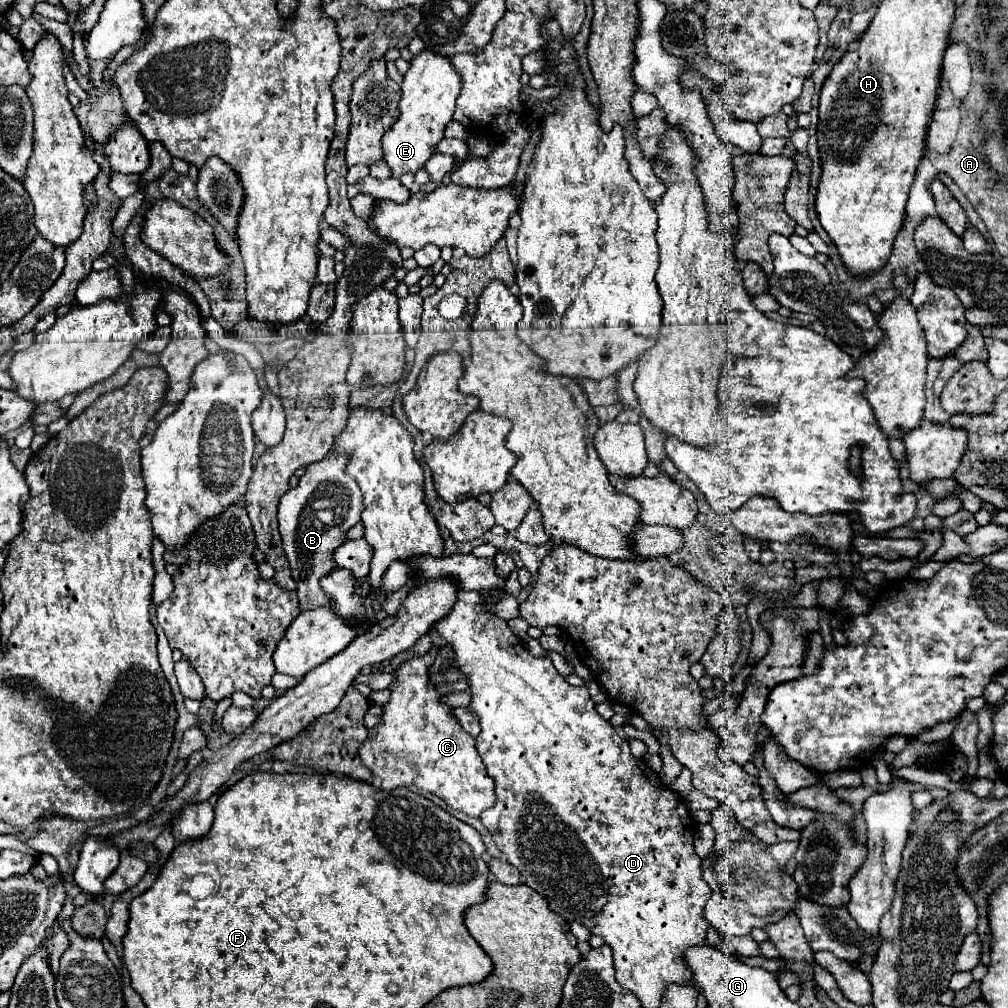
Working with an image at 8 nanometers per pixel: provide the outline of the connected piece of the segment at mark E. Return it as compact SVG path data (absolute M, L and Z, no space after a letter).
M421 51L411 59L411 69L401 83L399 119L389 131L383 133L383 161L389 165L395 179L405 173L417 173L435 155L435 145L443 139L445 125L455 111L455 99L461 89L461 79L455 73L451 61L433 51Z

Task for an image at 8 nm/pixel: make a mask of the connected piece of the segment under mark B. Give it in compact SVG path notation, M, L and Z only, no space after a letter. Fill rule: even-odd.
M327 455L323 461L309 465L307 473L299 479L297 489L289 489L279 503L279 533L297 583L297 597L303 611L329 605L329 599L319 587L319 579L337 567L331 557L333 549L343 543L345 531L361 521L361 517L345 517L351 513L357 515L363 509L361 491L355 479L345 475L345 463L347 455Z

